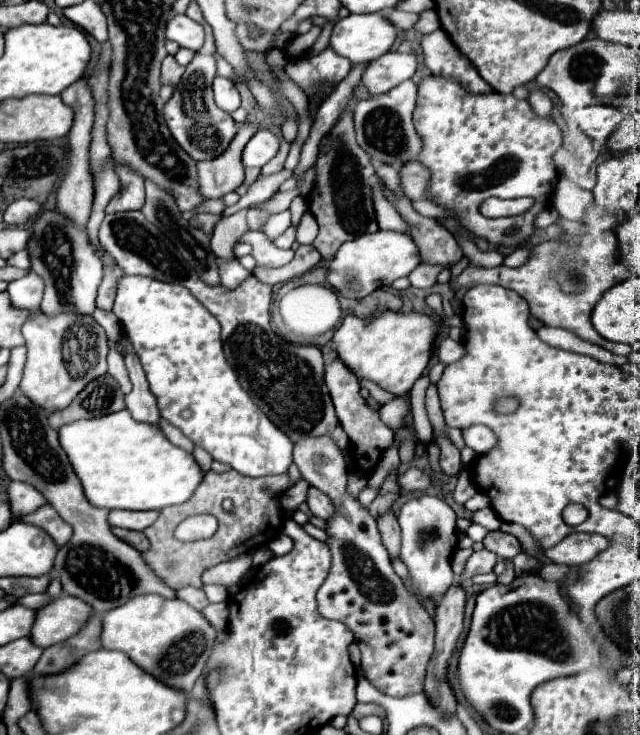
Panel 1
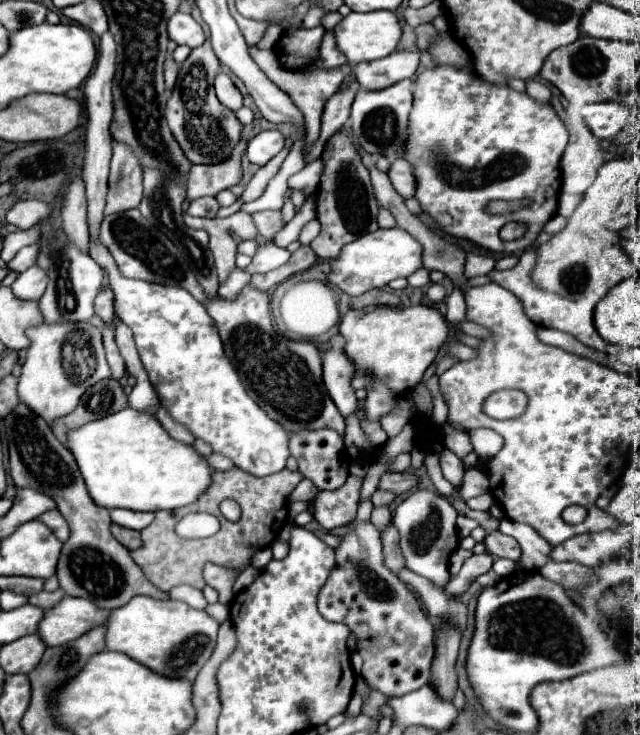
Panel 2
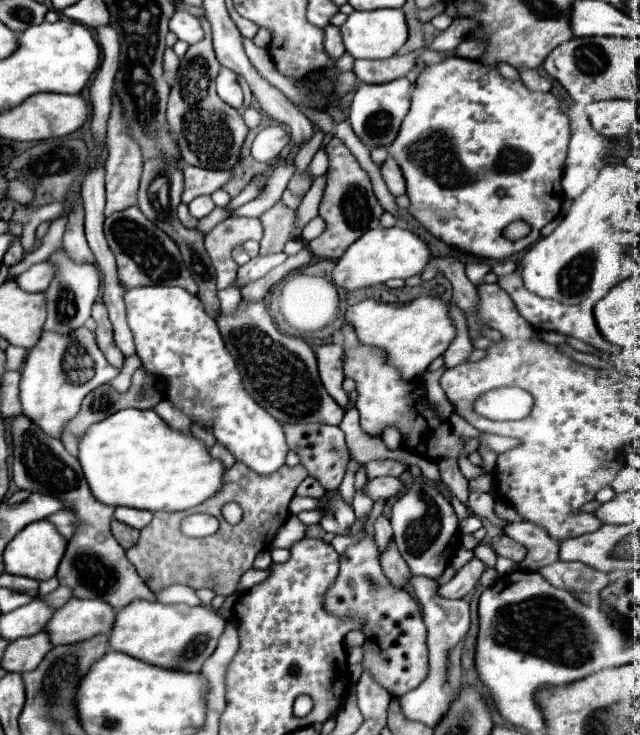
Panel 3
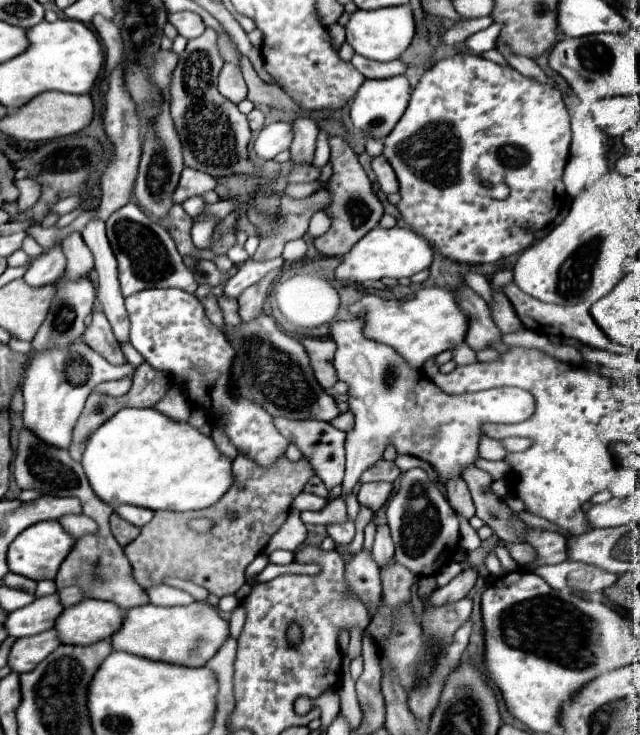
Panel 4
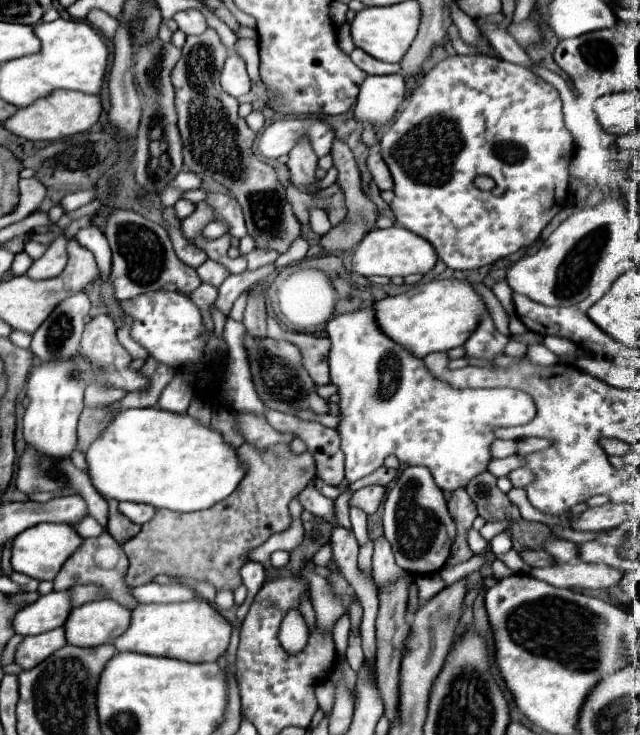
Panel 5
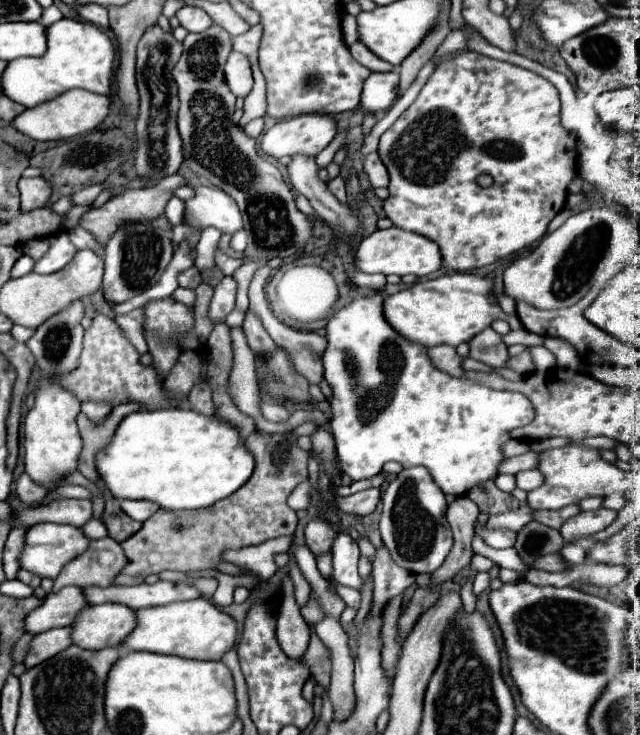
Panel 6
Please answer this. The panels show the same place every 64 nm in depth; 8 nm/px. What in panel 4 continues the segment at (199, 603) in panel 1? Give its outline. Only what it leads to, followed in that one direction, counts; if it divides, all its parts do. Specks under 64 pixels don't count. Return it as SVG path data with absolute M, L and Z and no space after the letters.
M164 584L146 588L144 592L148 594L152 604L160 604L160 606L168 606L168 604L176 606L176 604L190 604L190 602L194 602L194 598L188 592L178 590L178 588L170 588L170 586L164 586Z

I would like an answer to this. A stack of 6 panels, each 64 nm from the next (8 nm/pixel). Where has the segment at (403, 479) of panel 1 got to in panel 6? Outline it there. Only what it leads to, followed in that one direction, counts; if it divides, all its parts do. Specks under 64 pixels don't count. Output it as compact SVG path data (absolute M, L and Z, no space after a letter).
M370 488L352 496L336 496L334 498L334 508L338 512L344 514L358 514L358 516L366 516L372 514L376 510L376 504L380 500L380 490L378 488Z

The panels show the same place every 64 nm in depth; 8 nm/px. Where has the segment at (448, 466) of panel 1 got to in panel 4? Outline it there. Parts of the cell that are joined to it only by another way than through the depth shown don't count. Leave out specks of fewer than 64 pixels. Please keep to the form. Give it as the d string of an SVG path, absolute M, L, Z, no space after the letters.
M462 478L450 480L446 484L446 494L448 494L448 502L456 510L456 514L460 514L468 520L474 516L474 504L470 498L470 490Z

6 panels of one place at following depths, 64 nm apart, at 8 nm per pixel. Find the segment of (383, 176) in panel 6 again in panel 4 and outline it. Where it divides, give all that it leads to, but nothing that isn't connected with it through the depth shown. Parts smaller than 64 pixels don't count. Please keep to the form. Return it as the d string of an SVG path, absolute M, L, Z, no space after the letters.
M376 156L372 158L372 170L378 178L378 184L382 188L384 194L394 194L398 190L398 180L396 180L396 174L392 170L392 166L388 164L388 160L384 156Z

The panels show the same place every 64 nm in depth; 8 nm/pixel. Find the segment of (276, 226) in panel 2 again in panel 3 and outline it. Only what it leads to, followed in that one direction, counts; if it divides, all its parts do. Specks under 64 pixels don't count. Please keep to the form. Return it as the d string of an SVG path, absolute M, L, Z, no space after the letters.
M280 200L276 206L272 206L260 216L264 226L264 238L260 240L260 254L284 250L284 244L288 242L288 212L294 212L294 222L296 222L296 210L288 208Z

